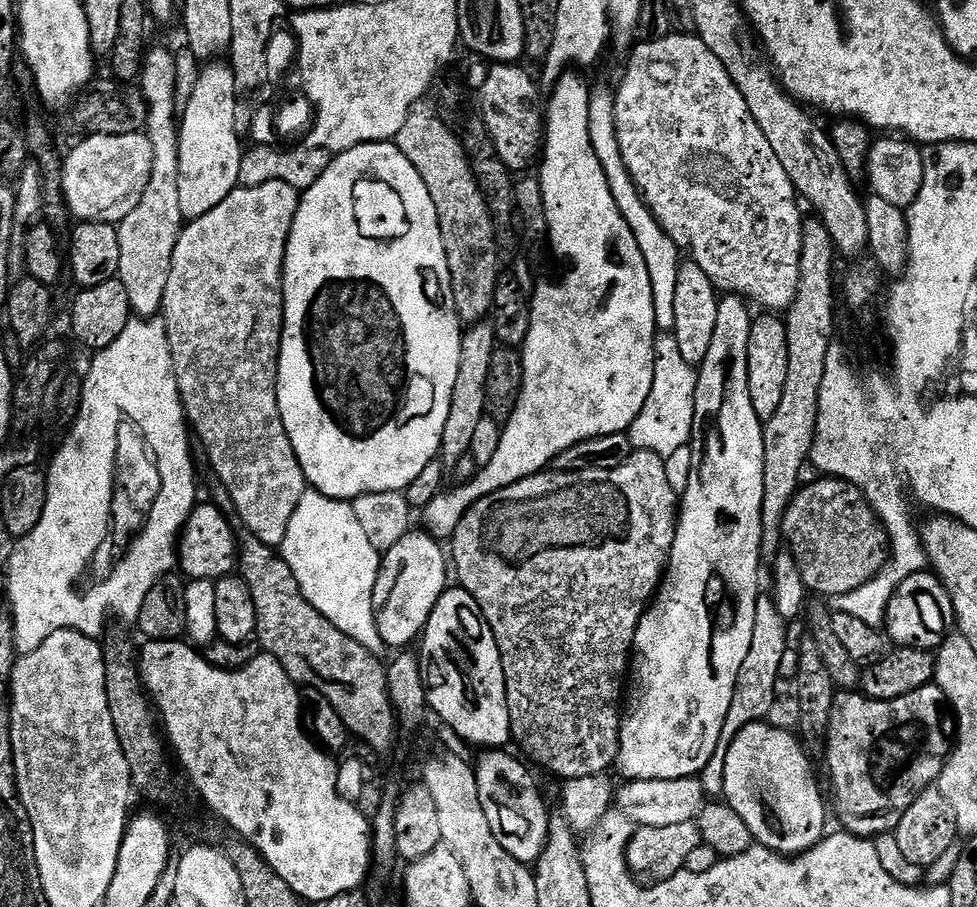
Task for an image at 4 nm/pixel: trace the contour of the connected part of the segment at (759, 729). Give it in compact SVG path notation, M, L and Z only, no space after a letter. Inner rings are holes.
M761 722L746 726L729 744L724 756L723 799L750 826L753 841L789 858L809 852L824 839L826 827L824 796L803 743L793 733Z

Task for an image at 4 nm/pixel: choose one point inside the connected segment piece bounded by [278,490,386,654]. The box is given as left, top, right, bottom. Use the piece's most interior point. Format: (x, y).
(336, 571)

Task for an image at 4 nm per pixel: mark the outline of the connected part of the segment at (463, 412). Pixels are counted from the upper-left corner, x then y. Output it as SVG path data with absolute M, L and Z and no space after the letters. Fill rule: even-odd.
M495 323L473 324L461 335L458 378L454 382L454 394L450 398L450 418L446 418L446 430L442 430L440 443L439 459L444 461L445 469L455 469L456 464L462 462L464 456L469 455L478 422L486 416L486 382L490 378L490 358L495 354L497 347Z

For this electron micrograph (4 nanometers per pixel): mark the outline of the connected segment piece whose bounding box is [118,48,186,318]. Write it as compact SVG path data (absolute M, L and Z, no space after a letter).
M156 48L144 57L144 67L140 69L138 87L148 103L148 123L146 134L154 146L154 170L150 174L150 182L146 186L146 194L142 194L142 202L134 206L134 211L126 214L126 218L118 226L118 250L122 250L120 259L119 280L126 286L126 295L130 297L133 313L140 318L156 318L161 315L166 294L166 282L170 278L174 246L178 242L186 223L182 214L182 206L178 202L178 100L176 104L176 60L162 48Z

